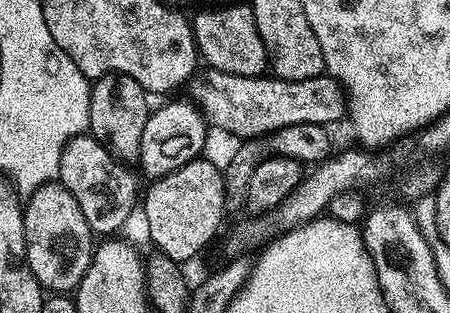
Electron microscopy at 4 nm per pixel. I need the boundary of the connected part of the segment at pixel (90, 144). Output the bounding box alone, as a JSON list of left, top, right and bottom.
[58,133,138,236]

